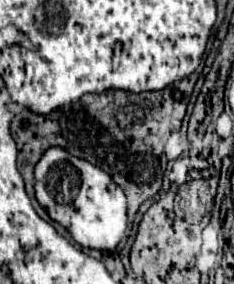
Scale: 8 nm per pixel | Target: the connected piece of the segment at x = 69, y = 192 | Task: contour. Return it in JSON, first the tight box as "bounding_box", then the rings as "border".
{"bounding_box":[35,147,127,249],"border":[[[49,147],[43,157],[39,159],[39,163],[35,165],[35,197],[39,201],[41,207],[45,207],[45,211],[49,215],[61,217],[61,225],[67,227],[67,231],[71,233],[71,237],[81,245],[81,247],[89,247],[89,249],[115,249],[117,243],[121,241],[125,229],[127,229],[127,203],[125,203],[125,193],[123,189],[113,183],[113,179],[99,167],[91,165],[85,159],[79,159],[75,155],[71,155],[69,151],[61,149],[61,147]]]}

